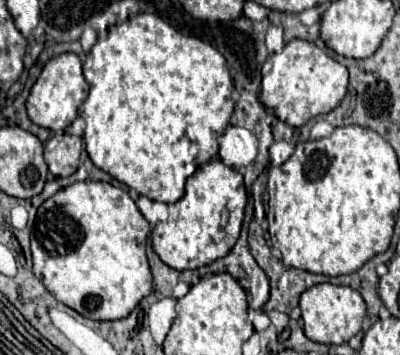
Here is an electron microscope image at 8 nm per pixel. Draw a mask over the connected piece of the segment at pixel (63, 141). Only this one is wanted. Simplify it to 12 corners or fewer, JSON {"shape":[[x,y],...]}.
{"shape":[[51,137],[44,147],[48,170],[69,177],[79,167],[83,139]]}

